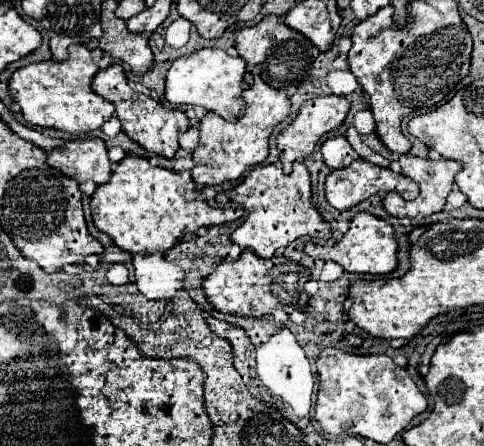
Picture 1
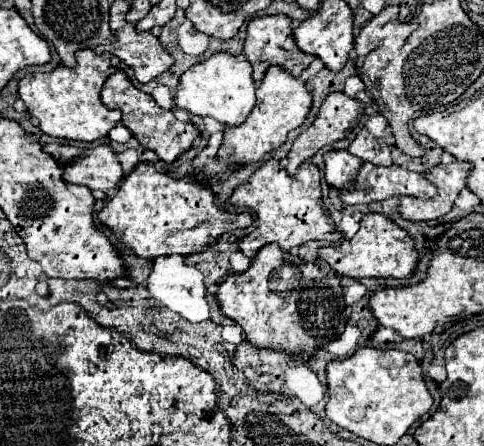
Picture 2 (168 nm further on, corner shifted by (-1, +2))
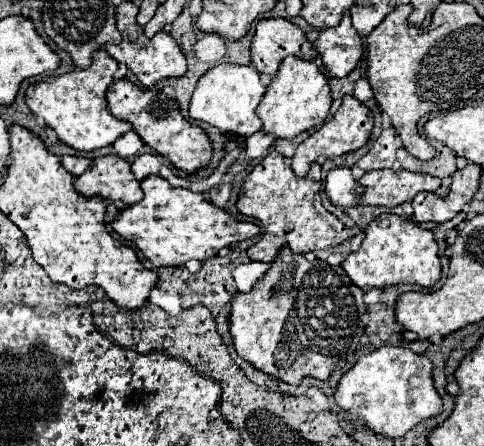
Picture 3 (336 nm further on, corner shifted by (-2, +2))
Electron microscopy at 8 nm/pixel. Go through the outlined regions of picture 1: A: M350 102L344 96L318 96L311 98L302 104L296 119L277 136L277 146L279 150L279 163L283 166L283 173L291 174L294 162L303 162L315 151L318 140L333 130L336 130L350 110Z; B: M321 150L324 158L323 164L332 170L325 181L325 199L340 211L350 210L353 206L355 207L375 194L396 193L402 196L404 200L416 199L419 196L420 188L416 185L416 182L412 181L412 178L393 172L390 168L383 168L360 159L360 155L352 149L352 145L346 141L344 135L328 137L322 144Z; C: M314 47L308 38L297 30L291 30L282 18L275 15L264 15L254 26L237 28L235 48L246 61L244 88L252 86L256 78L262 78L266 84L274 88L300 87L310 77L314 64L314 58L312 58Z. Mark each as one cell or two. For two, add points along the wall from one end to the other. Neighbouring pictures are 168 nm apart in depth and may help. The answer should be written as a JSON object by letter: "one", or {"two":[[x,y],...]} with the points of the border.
{"A":"one","B":{"two":[[359,159],[355,159],[350,165],[332,171]]},"C":"one"}

